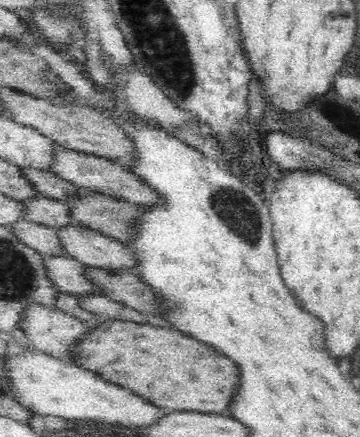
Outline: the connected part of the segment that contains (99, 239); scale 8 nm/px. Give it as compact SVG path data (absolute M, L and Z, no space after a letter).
M71 222L56 228L56 234L64 253L85 265L95 265L104 269L132 268L132 254L128 249L124 249L122 241L112 239L102 232Z

